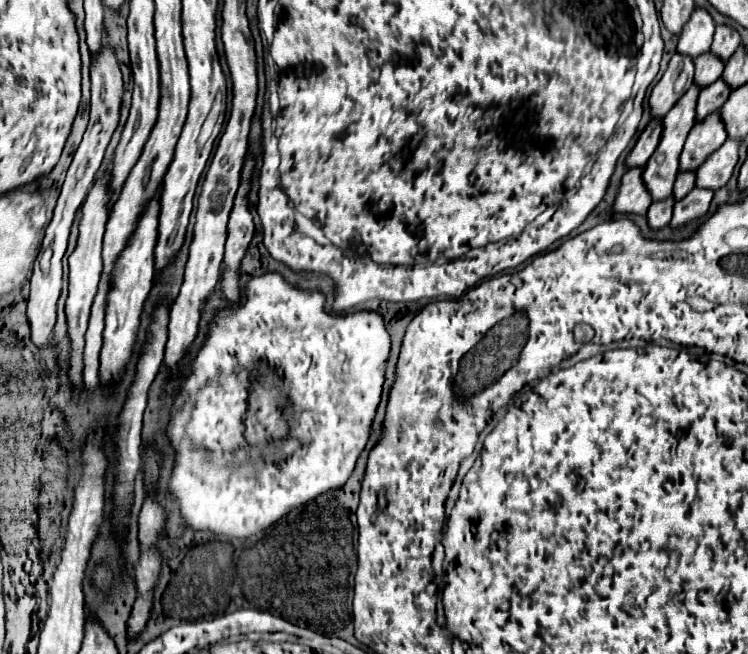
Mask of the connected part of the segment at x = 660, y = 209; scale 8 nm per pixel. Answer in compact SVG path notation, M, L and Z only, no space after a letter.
M668 197L664 203L652 203L648 207L648 213L646 213L646 221L652 229L662 229L670 223L672 219L672 209L674 209L674 199Z

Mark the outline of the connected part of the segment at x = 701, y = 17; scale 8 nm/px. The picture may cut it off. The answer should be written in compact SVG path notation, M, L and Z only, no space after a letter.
M694 9L690 23L684 25L684 35L678 39L678 53L688 55L692 59L710 51L714 35L714 21L704 9Z

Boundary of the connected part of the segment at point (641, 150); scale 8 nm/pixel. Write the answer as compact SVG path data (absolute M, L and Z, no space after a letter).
M652 119L648 123L648 127L642 131L640 139L636 141L634 149L628 153L626 157L626 167L634 169L634 167L644 167L644 163L650 159L650 155L656 151L658 143L660 143L660 131L662 131L662 123L660 119Z

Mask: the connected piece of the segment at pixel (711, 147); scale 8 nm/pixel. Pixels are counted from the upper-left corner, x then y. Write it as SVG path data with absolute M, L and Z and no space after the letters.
M712 113L704 121L696 123L682 149L680 171L696 171L726 139L728 135L718 113Z

